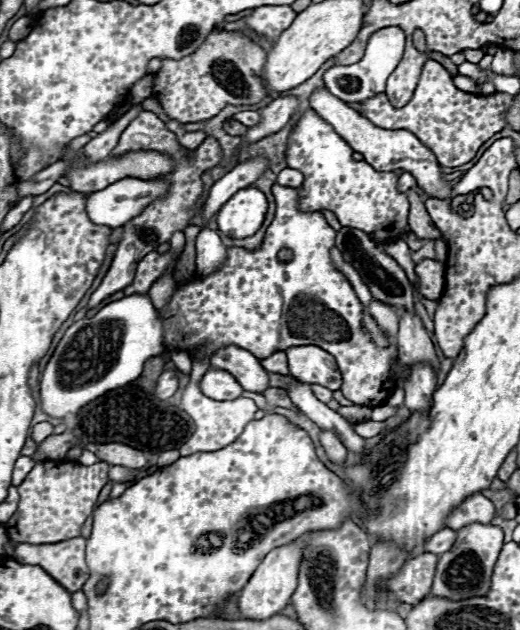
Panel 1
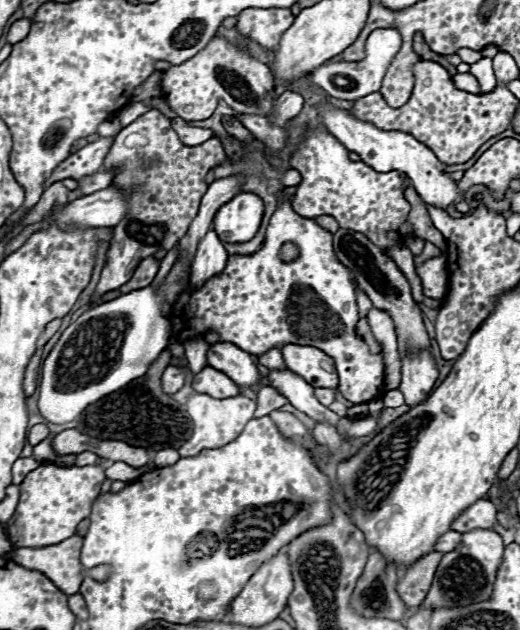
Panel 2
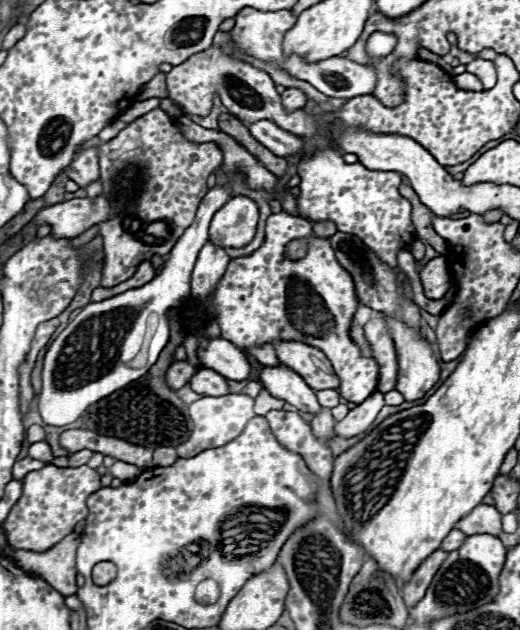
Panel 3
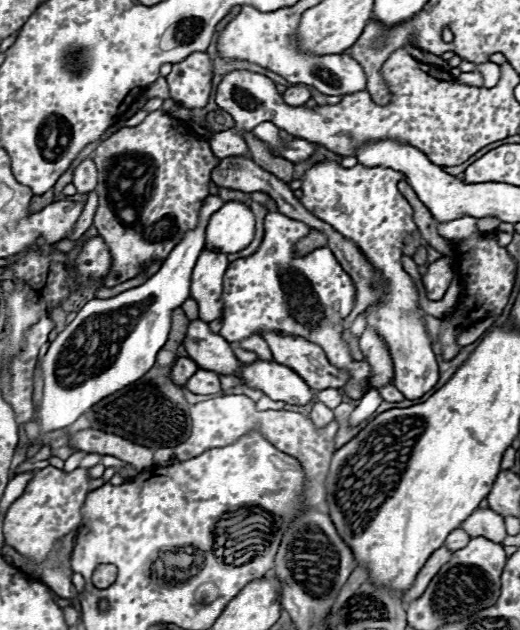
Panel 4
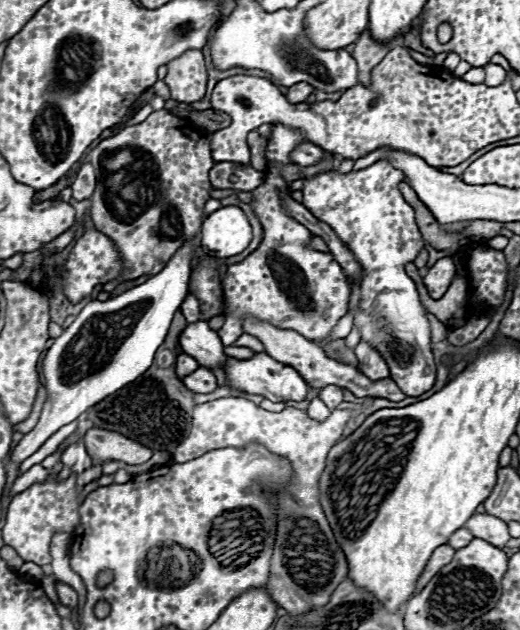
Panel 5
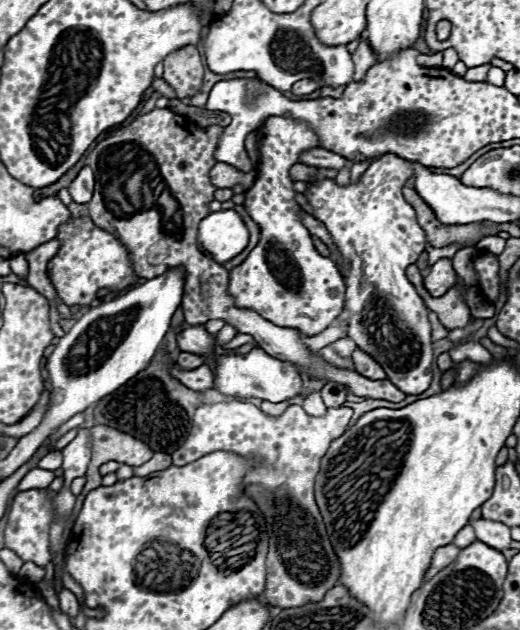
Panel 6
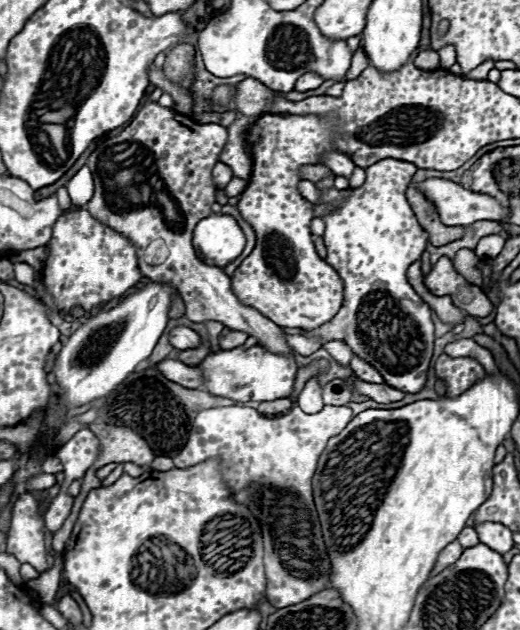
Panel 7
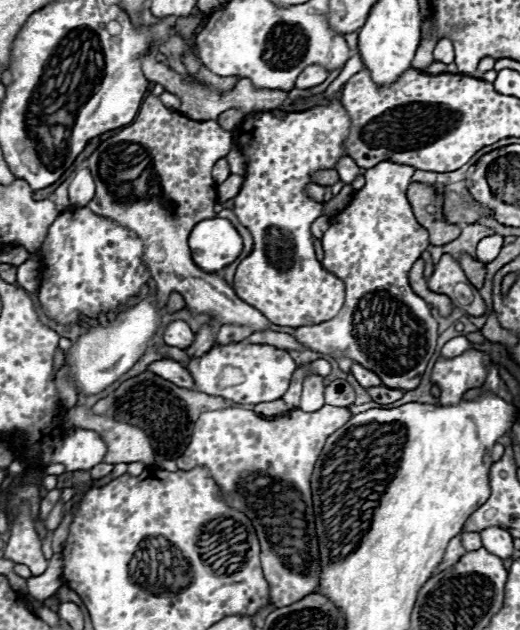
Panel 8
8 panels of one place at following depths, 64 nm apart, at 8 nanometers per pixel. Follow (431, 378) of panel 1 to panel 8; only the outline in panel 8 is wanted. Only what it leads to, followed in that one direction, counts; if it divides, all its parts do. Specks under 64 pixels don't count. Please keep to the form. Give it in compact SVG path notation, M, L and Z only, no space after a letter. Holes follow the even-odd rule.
M380 162L374 168L368 168L368 178L362 190L356 190L352 194L352 200L348 206L330 218L330 226L322 236L322 248L324 248L324 260L322 266L330 272L334 272L340 280L346 284L346 302L344 310L326 324L316 326L300 326L292 332L296 340L300 340L304 346L308 346L314 352L332 354L334 350L342 352L344 356L352 358L354 362L360 362L364 368L376 372L384 386L400 388L400 390L414 390L418 388L420 380L414 380L422 376L426 370L426 364L436 348L438 338L438 324L432 316L430 304L426 304L420 296L416 296L408 284L408 272L412 264L420 258L420 254L428 248L428 232L416 222L410 204L406 200L406 188L412 182L412 174L416 168L396 162Z

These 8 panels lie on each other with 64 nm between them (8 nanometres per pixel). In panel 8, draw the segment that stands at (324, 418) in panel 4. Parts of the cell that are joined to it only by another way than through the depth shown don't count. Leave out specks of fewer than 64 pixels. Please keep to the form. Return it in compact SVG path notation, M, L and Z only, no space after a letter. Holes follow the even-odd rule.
M306 376L304 388L302 388L302 398L300 398L300 410L304 412L316 412L324 406L324 384L322 376Z

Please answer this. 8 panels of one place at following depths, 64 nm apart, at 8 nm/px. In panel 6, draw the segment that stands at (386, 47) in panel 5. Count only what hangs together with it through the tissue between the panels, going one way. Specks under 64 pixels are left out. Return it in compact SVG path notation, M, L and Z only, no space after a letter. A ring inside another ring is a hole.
M360 40L356 52L352 54L354 60L354 80L360 82L366 76L366 70L370 70L370 66L374 66L378 62L378 56L374 54L372 46L366 40Z

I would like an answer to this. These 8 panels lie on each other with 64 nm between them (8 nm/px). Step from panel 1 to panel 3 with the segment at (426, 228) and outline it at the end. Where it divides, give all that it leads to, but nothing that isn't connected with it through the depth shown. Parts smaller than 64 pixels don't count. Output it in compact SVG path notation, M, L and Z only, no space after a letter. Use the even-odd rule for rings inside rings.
M402 184L400 186L400 194L406 200L410 200L410 204L412 204L412 222L414 222L418 238L422 238L424 242L428 242L436 252L446 254L446 248L448 248L446 240L442 236L438 236L434 232L434 228L432 228L432 212L426 206L422 206L422 202L418 200L418 196L414 194L414 190L410 186Z

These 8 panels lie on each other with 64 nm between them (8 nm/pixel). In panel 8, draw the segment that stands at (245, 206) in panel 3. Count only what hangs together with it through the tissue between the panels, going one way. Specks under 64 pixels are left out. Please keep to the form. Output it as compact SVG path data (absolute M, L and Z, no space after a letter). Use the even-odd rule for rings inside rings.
M226 218L202 220L190 234L190 250L194 262L206 272L220 272L232 264L242 252L242 236Z

